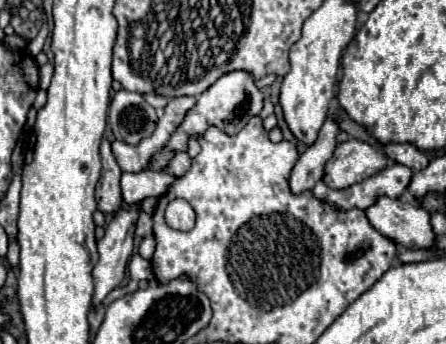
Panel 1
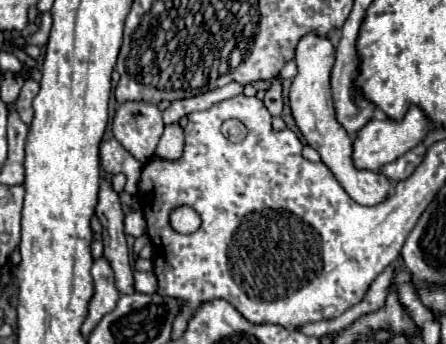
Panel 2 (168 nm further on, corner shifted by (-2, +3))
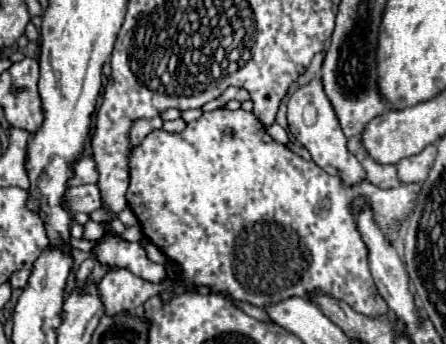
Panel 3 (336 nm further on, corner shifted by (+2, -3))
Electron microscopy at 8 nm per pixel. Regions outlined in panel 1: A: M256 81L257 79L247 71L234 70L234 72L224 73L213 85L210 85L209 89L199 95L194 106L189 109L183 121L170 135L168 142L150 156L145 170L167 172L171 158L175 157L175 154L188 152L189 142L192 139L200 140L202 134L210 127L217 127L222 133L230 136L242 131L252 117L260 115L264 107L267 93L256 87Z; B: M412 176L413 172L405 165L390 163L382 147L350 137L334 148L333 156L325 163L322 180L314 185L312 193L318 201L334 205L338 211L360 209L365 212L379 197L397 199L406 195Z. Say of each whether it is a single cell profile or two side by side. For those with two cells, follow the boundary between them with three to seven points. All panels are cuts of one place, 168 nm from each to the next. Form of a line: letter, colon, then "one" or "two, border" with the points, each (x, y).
A: one
B: two, border (390, 164), (344, 188), (331, 188), (322, 179)

